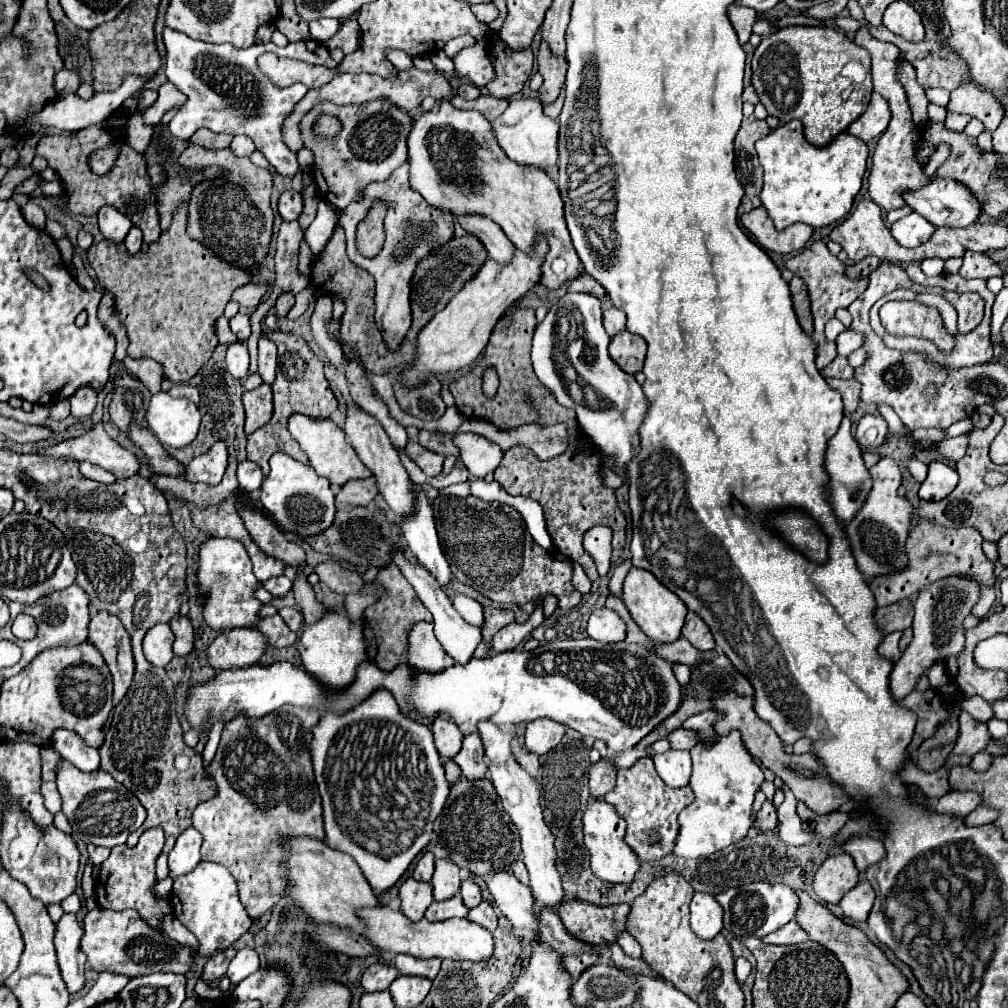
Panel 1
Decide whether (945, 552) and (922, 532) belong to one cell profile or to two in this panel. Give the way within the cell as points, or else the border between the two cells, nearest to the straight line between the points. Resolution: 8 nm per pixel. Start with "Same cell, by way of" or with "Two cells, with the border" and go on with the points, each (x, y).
Same cell, by way of (935, 540)

